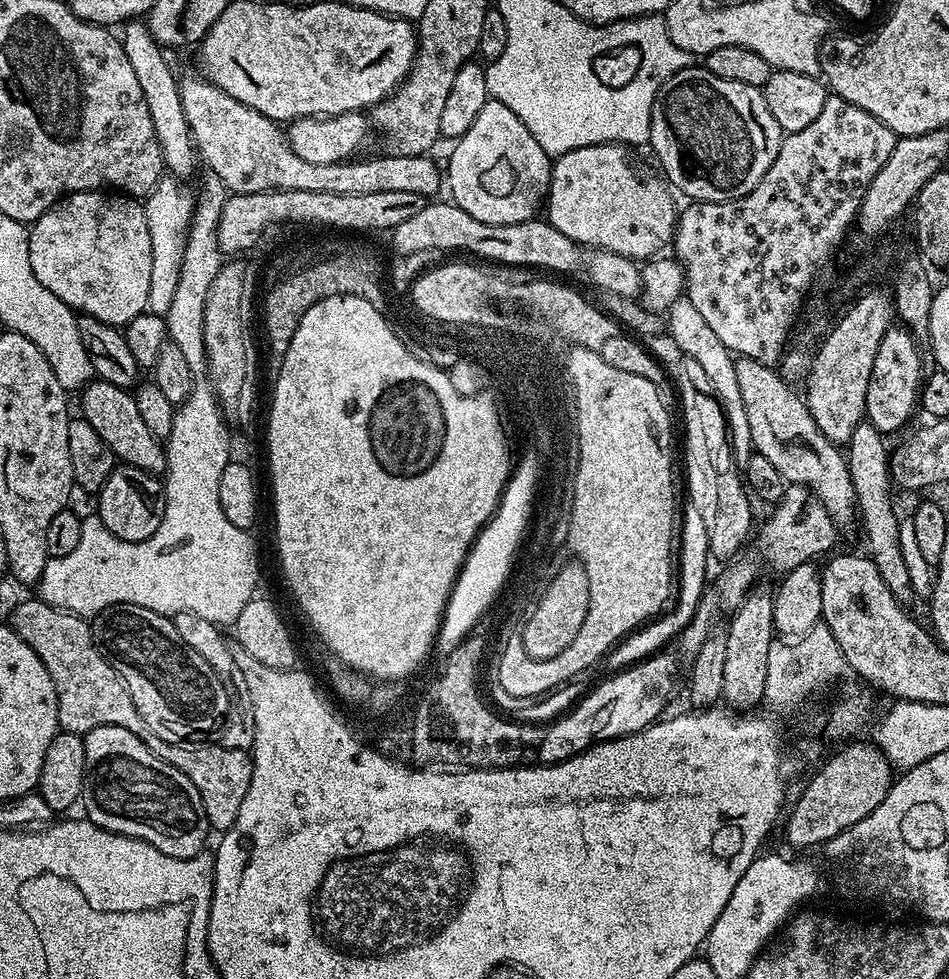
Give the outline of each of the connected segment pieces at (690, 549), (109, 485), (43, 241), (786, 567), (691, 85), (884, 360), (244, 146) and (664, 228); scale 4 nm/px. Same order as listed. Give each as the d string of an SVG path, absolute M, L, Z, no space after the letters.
M688 502L682 508L682 528L680 550L676 555L676 595L678 600L671 605L672 610L666 614L659 615L650 623L643 625L640 629L633 631L626 636L614 649L611 649L602 660L607 669L606 672L615 674L631 667L635 663L647 659L657 653L668 640L672 641L679 635L696 614L697 606L703 596L704 589L708 582L706 572L708 570L709 553L709 521L705 518L702 508L698 502Z
M121 463L112 469L110 478L99 490L100 521L119 540L142 542L148 540L158 530L164 517L164 485L153 473L135 468L133 464Z
M108 190L65 195L28 232L34 278L77 313L126 326L148 308L152 247L144 210L139 199Z
M788 484L784 489L784 496L775 501L772 513L764 525L759 525L760 552L768 556L768 564L777 574L794 570L799 564L815 561L815 556L828 552L836 544L838 525L832 520L832 515L822 506L811 488L802 484Z
M693 66L678 70L678 74L662 82L652 107L648 144L660 163L663 179L681 197L689 196L687 199L692 202L730 202L750 194L762 182L766 170L778 158L781 139L780 127L774 122L761 89L742 82L726 82L726 78L718 78L718 74L710 74L702 66Z
M892 326L889 327L888 332L882 338L882 342L878 346L878 354L874 354L874 370L870 370L870 386L866 386L866 406L864 407L864 415L866 417L867 423L873 424L879 432L885 434L891 434L891 432L896 432L908 419L912 416L912 411L917 411L918 401L920 399L920 390L922 387L922 381L926 375L926 367L920 361L920 348L916 345L917 337L913 333L909 332L907 327L904 326Z
M181 75L179 77L182 109L185 111L192 143L195 145L199 159L222 178L229 193L254 194L255 192L300 190L311 193L354 195L402 191L403 193L420 194L432 198L435 197L432 195L439 188L442 188L441 165L439 168L431 160L433 157L428 154L422 156L383 154L384 156L376 156L373 160L349 158L343 164L338 162L326 162L325 164L305 162L303 158L298 158L298 154L294 154L294 150L288 144L285 129L277 121L266 118L266 114L258 114L258 110L238 102L238 98L230 98L230 94L226 94L226 90L214 86L204 79L203 75L195 75Z
M619 142L610 144L595 144L594 146L582 146L578 150L570 150L566 154L555 157L552 165L552 177L548 183L548 194L546 197L546 219L548 223L554 226L554 230L562 230L562 234L566 234L566 238L570 238L576 244L583 246L588 250L599 250L602 252L613 252L614 254L622 254L627 260L635 260L637 262L647 262L660 252L663 248L667 249L671 245L672 237L676 234L676 220L678 217L677 197L674 195L673 189L659 175L647 176L642 169L636 168L636 164L632 161L632 156L627 147Z

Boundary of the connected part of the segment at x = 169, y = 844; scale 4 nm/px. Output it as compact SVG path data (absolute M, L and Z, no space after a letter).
M98 726L83 738L82 805L87 819L108 832L144 840L174 858L185 860L205 851L210 825L199 790L182 770L158 758L122 726Z

